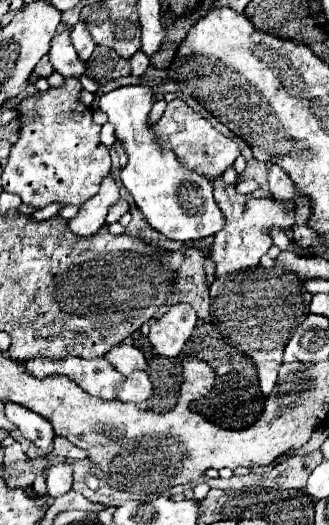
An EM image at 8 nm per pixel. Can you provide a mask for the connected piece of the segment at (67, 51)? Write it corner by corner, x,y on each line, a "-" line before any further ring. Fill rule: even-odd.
64,30
52,38
48,58
50,58
50,64
54,66
54,70
66,78
70,78
70,76
78,78
84,74
86,66
76,56
76,50
70,40
70,30

